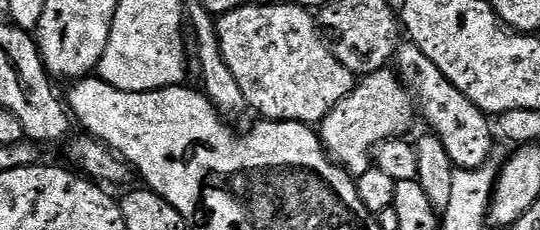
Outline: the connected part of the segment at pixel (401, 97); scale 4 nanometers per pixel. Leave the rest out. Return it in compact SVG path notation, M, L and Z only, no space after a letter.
M383 69L365 76L350 94L344 96L326 114L326 118L320 124L320 138L326 145L330 145L333 139L342 139L332 147L333 154L347 171L361 173L367 170L375 147L384 137L391 134L390 127L394 127L395 136L405 136L407 134L405 131L409 129L414 115L416 119L415 96L393 70Z

